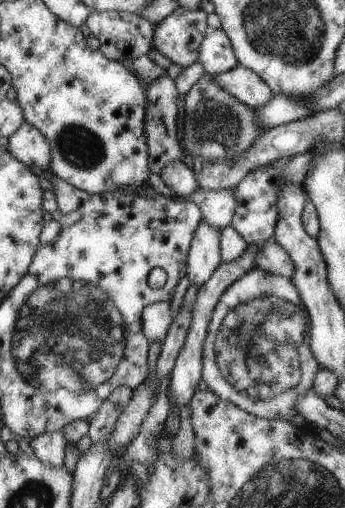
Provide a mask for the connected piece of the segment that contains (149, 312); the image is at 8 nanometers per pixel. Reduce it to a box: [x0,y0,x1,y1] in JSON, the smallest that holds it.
[141,301,174,342]

